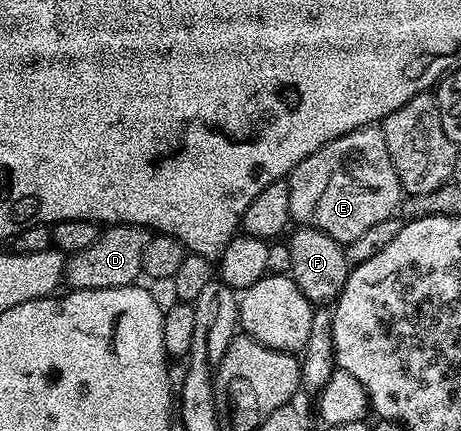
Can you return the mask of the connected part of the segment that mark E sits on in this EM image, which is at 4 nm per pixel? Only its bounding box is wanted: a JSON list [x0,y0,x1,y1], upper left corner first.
[287,124,403,243]

